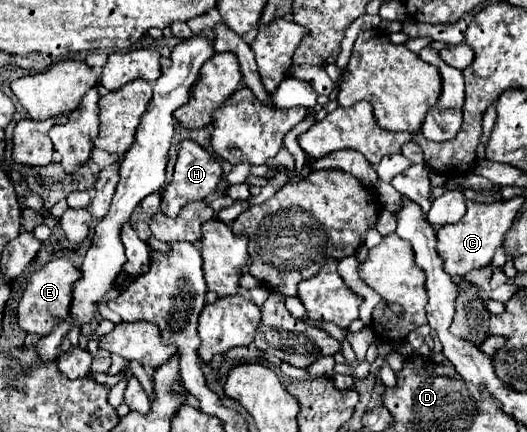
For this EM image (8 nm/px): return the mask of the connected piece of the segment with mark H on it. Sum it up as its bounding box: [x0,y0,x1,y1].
[161,139,223,217]

